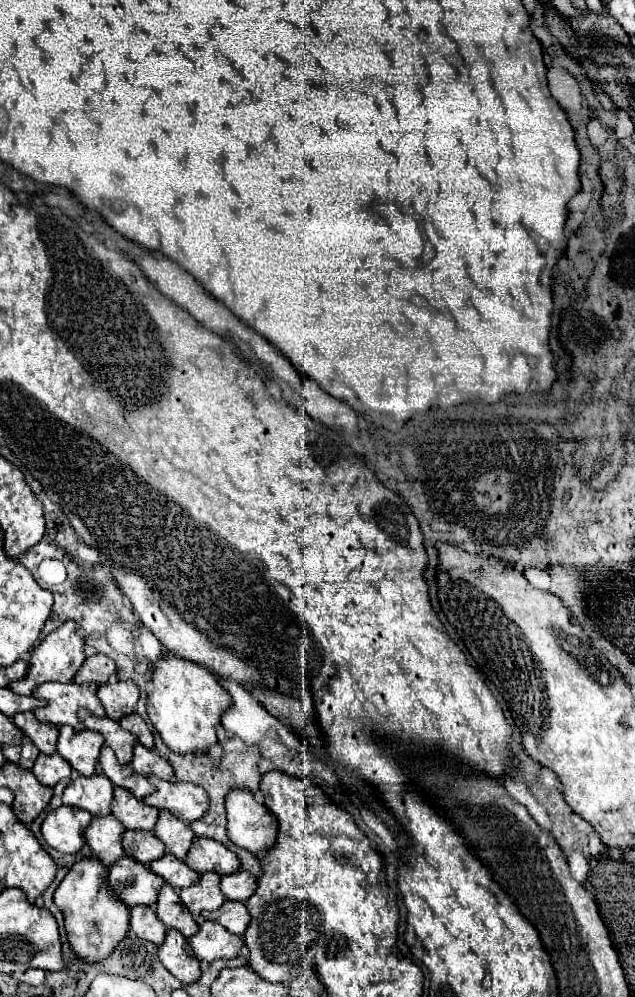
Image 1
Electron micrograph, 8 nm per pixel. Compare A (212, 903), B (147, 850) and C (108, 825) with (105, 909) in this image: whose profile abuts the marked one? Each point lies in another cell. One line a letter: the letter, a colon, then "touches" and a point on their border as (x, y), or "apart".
A: apart
B: apart
C: touches (100, 862)

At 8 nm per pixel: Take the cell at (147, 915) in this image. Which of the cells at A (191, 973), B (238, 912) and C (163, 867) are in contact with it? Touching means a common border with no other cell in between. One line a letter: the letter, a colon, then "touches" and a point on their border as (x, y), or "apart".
A: touches (164, 938)
B: apart
C: apart

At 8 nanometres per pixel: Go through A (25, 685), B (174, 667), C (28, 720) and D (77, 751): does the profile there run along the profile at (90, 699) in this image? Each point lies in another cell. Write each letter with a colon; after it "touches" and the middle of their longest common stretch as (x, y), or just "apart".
A: touches (52, 681)
B: apart
C: touches (43, 721)
D: touches (73, 726)

